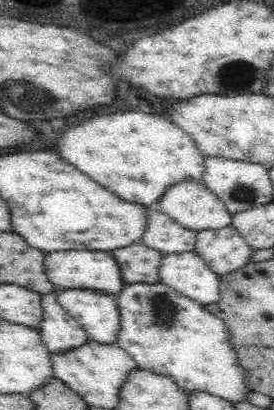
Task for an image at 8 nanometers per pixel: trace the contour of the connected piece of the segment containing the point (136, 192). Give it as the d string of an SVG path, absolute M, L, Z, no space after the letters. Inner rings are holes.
M116 112L72 124L56 152L118 198L144 208L155 207L165 190L181 181L203 180L203 154L177 125L144 112Z

